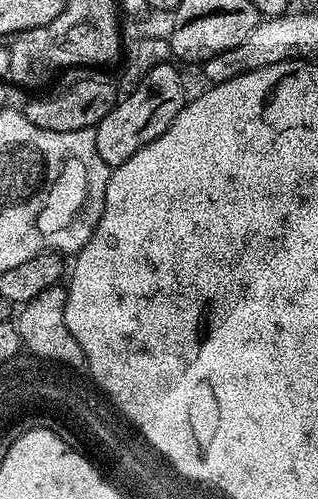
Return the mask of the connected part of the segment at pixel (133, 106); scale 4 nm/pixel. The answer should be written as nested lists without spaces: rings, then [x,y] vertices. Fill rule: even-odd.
[[[173,63],[156,65],[134,88],[131,96],[123,95],[113,110],[98,123],[94,129],[96,134],[96,150],[100,158],[109,164],[111,169],[119,168],[132,154],[136,154],[144,146],[151,144],[156,138],[172,126],[174,119],[185,108],[188,99],[181,81],[181,71]]]

